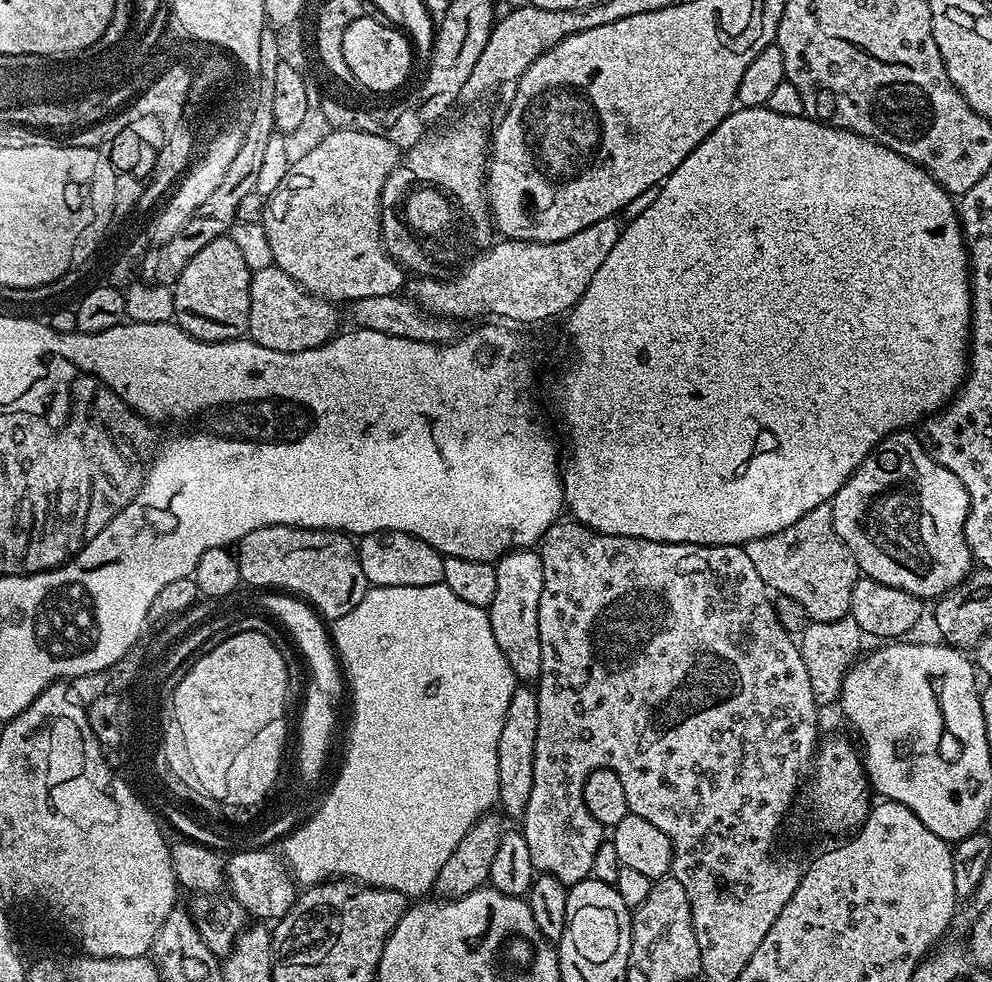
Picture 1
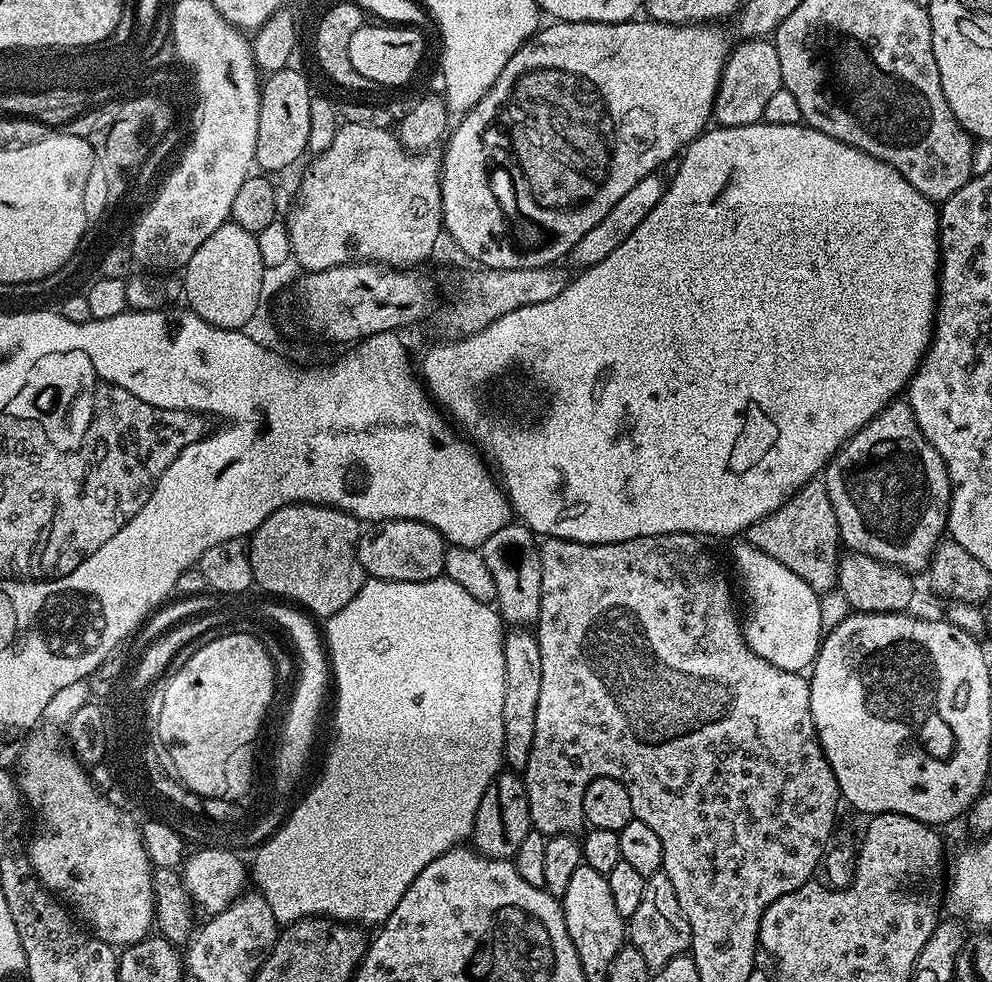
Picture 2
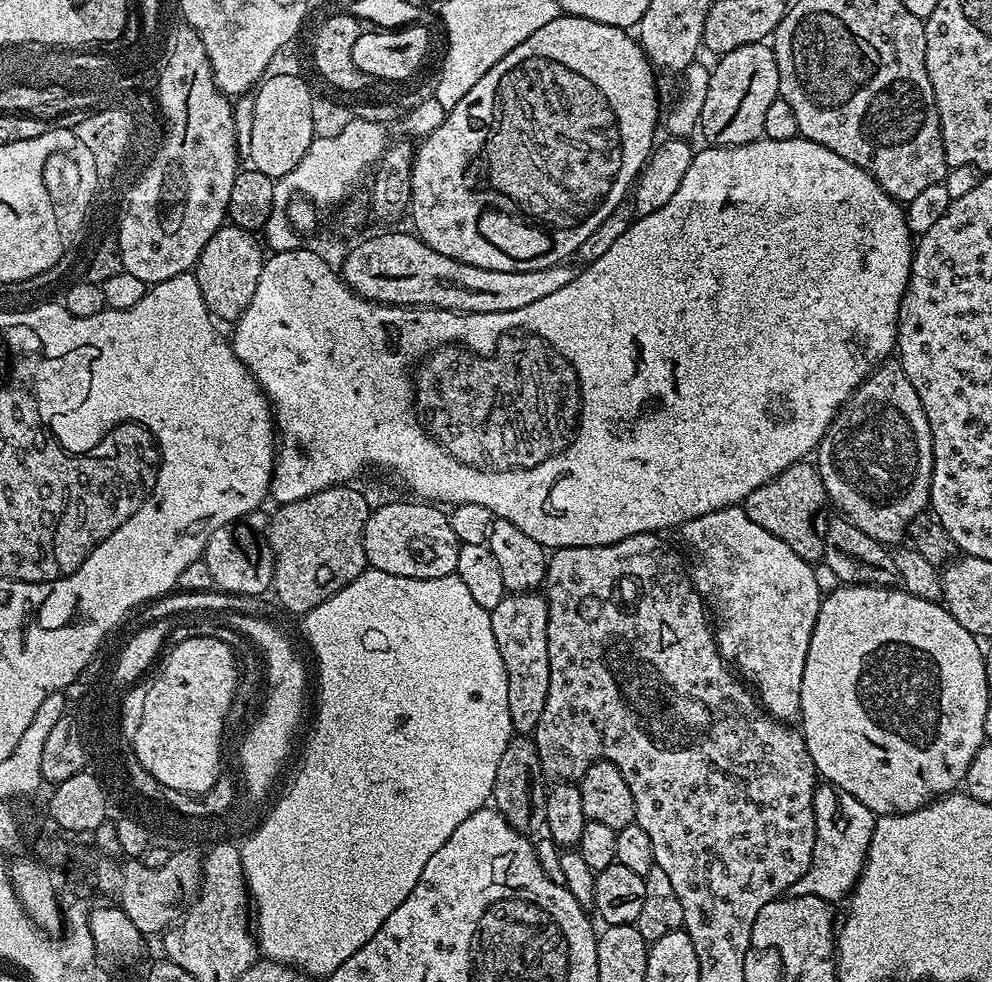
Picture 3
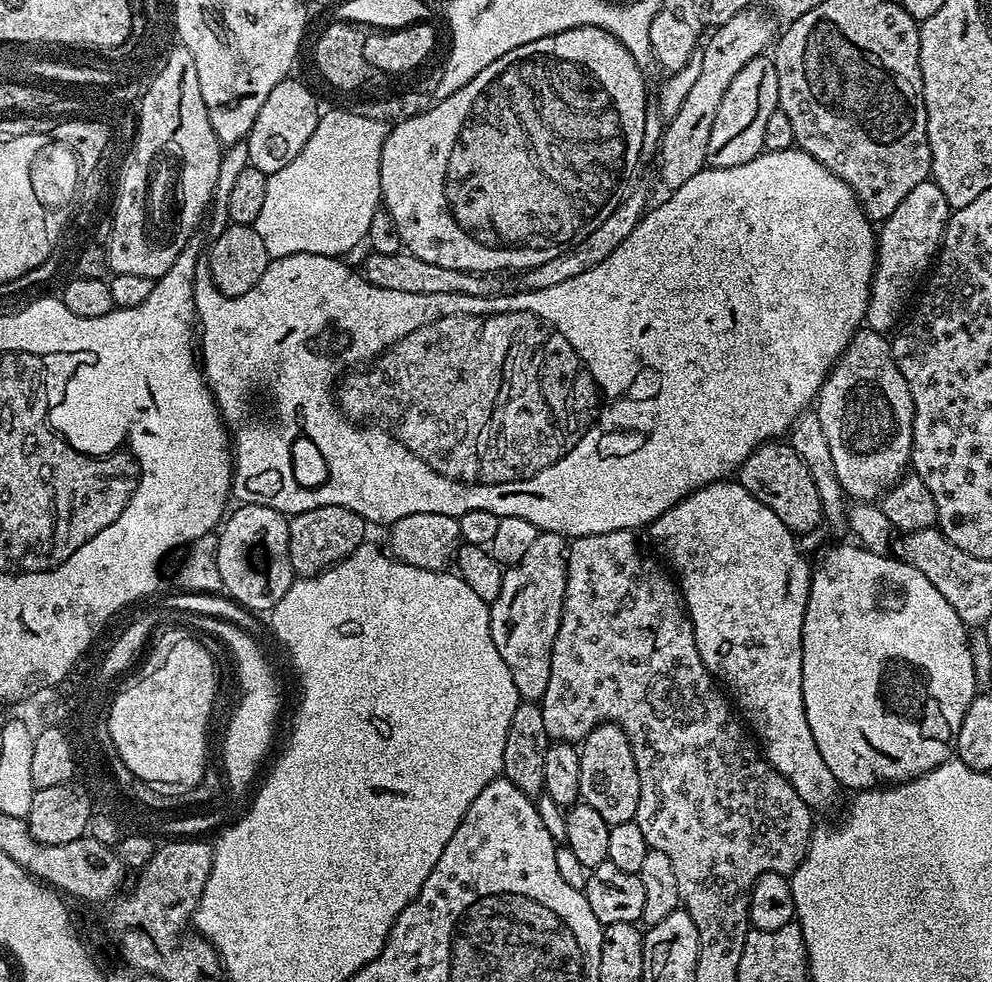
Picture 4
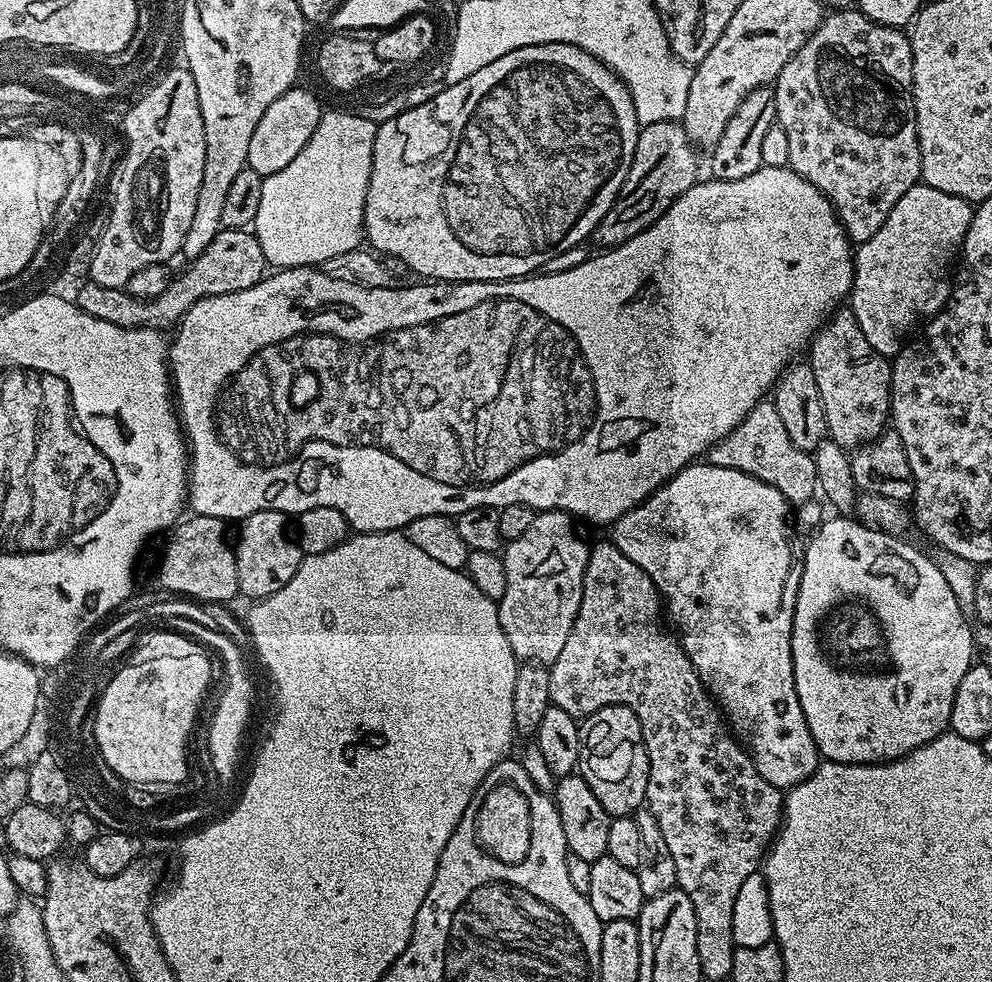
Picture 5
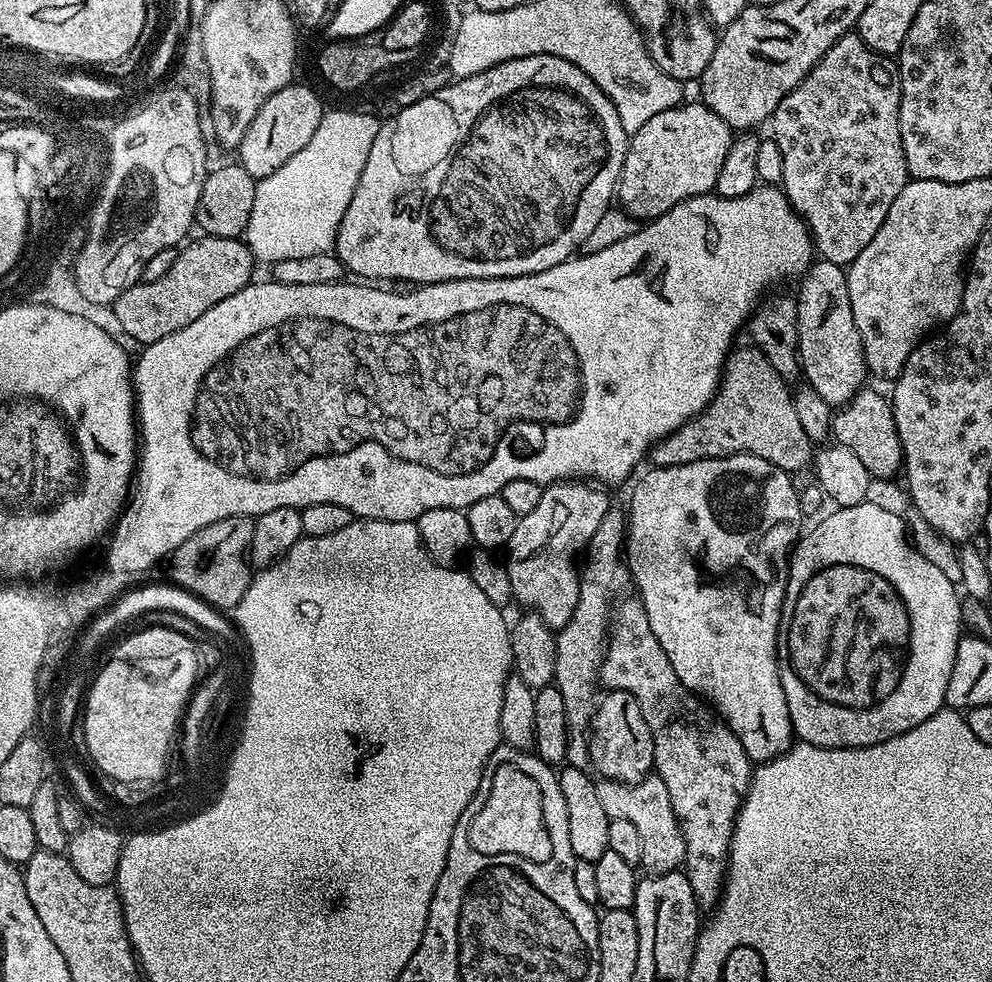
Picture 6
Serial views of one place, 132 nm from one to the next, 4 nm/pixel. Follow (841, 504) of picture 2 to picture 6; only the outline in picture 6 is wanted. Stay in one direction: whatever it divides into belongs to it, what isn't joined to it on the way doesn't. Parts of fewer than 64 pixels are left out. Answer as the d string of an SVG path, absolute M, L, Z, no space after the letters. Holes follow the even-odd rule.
M820 258L809 264L808 271L799 281L800 292L795 293L798 314L798 338L800 339L800 370L806 384L818 390L822 398L833 406L843 406L847 400L865 387L870 373L862 350L862 338L858 326L854 326L854 310L850 310L850 290L845 269L839 264Z

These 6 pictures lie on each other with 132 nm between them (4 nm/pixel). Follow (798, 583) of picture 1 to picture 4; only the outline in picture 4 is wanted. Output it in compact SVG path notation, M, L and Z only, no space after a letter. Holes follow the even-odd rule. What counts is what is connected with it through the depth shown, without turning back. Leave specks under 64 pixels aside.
M769 442L755 448L750 458L746 458L746 462L738 469L738 483L750 490L750 494L754 494L762 506L770 506L770 510L782 518L782 522L793 534L821 527L822 513L814 478L810 478L810 470L806 470L802 458L798 458L791 444Z

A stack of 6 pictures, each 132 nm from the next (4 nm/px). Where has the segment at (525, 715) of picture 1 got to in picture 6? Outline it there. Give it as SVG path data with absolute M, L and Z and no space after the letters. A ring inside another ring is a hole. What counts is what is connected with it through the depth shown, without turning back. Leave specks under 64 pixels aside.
M571 479L547 485L538 507L517 519L514 534L506 546L513 601L540 616L553 630L564 628L578 606L582 571L578 561L610 507L604 493L607 491L588 484L591 483Z

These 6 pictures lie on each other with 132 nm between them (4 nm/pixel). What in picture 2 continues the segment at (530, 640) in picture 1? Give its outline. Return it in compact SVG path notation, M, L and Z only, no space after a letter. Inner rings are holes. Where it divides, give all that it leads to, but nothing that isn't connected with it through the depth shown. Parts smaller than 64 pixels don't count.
M510 522L502 526L482 545L486 566L494 574L495 607L501 620L508 626L532 626L540 619L542 598L542 562L540 544L527 524Z

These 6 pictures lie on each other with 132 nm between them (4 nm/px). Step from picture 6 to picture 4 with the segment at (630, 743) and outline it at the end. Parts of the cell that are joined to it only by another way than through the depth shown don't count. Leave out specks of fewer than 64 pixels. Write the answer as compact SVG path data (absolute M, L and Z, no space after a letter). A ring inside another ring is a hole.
M600 724L579 745L580 769L580 800L594 806L608 825L621 824L636 819L638 798L640 797L640 779L638 766L634 762L634 754L626 734L617 724Z

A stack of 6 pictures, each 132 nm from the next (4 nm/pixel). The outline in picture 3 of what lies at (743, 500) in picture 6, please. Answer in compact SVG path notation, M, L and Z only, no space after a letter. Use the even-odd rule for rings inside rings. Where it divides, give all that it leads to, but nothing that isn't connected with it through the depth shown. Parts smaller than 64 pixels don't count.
M740 506L702 514L680 525L678 535L684 539L685 546L696 559L696 569L693 567L690 572L692 584L703 598L714 621L716 645L721 656L745 681L749 680L747 683L773 720L795 721L800 715L806 654L810 650L810 638L814 634L822 599L822 593L814 580L813 565L798 558L798 554L794 554L786 542L774 538L770 530L762 530L762 526L748 518ZM827 782L817 783L814 790L814 826L816 827L816 837L814 838L814 854L812 855L812 867L808 869L802 881L802 888L809 896L817 896L829 902L843 901L845 897L855 888L858 878L864 869L864 863L868 861L868 851L872 835L876 829L878 819L877 813L871 812L854 794L846 794L836 784Z

